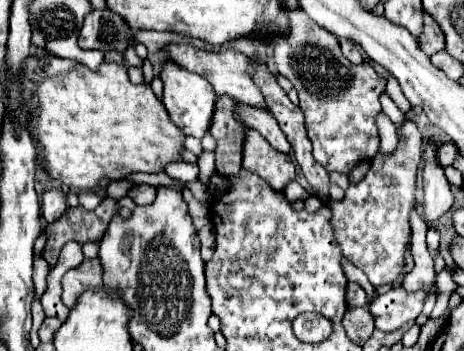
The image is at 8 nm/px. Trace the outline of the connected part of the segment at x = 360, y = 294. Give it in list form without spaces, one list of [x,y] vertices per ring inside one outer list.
[[[348,283],[348,293],[346,293],[346,303],[348,307],[360,307],[366,305],[366,293],[358,283]]]

